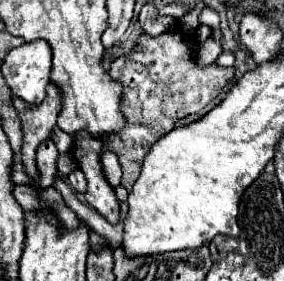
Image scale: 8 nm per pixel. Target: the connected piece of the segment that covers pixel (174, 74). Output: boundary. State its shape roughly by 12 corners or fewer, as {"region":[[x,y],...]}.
{"region":[[196,32],[140,34],[110,64],[126,126],[106,144],[128,192],[152,144],[234,68],[198,66]]}

